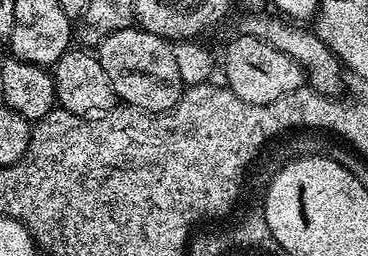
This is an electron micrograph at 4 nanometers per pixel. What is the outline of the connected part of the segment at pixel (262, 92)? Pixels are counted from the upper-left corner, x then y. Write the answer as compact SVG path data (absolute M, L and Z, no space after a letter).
M241 34L226 48L226 53L220 56L220 72L226 75L225 87L236 94L244 102L267 104L276 102L276 98L284 98L284 94L292 94L292 90L303 87L304 73L299 64L288 54L268 46L260 38L252 38Z

